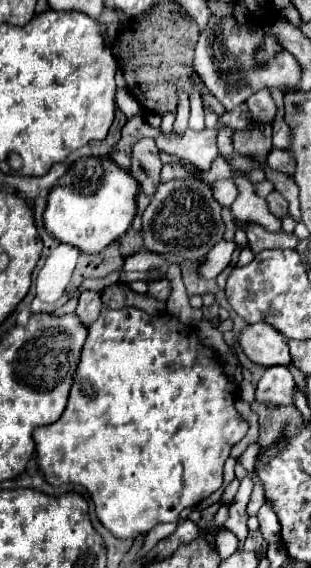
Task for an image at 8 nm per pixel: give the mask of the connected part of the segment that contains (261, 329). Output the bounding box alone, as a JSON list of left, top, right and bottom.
[239,324,289,366]

